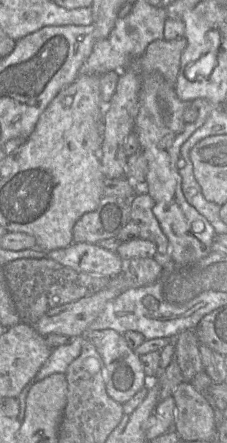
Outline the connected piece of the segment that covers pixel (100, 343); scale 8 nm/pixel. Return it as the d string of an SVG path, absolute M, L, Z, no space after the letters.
M113 329L93 330L85 334L103 361L103 378L107 394L121 404L130 400L149 380L140 357L132 350L122 334Z

